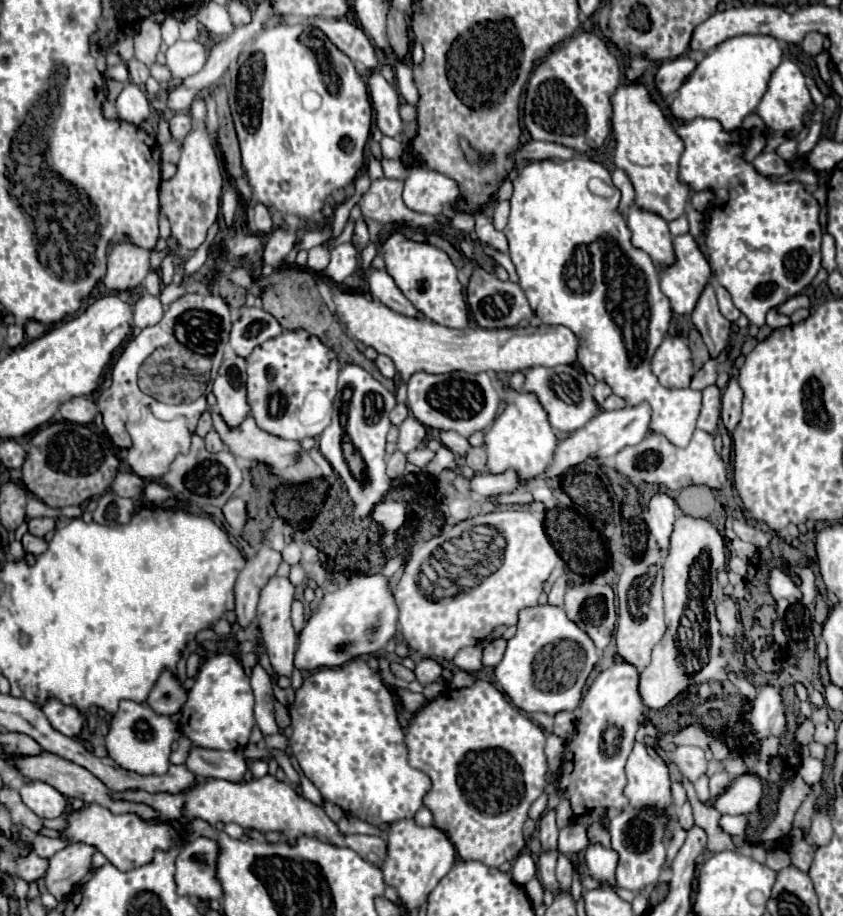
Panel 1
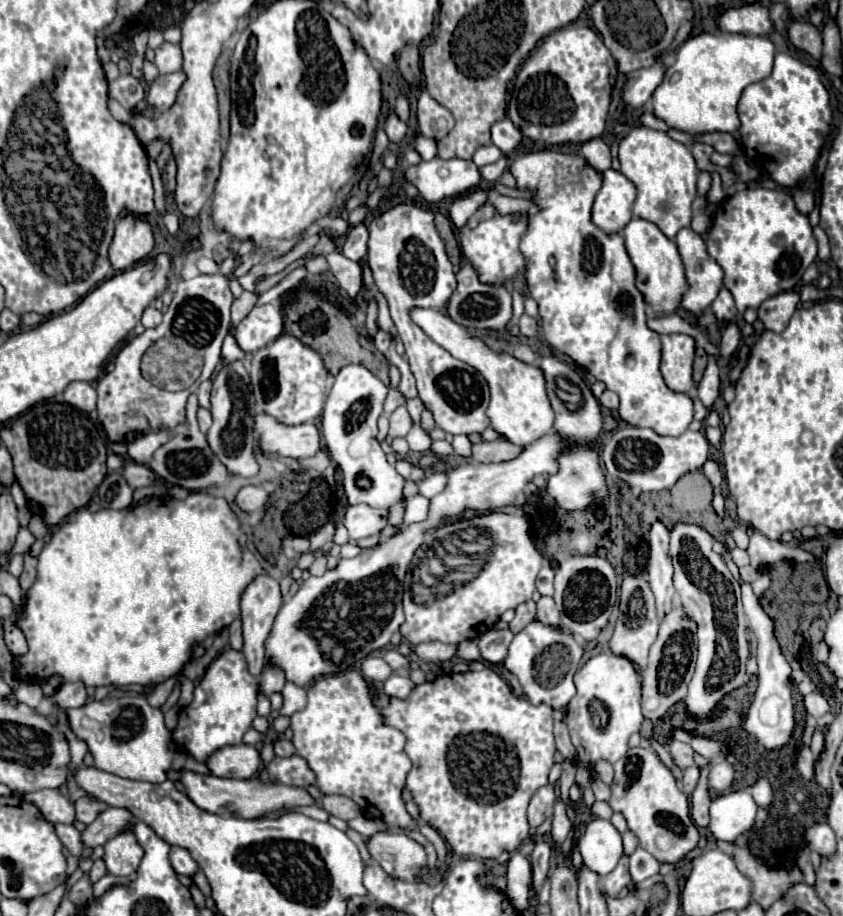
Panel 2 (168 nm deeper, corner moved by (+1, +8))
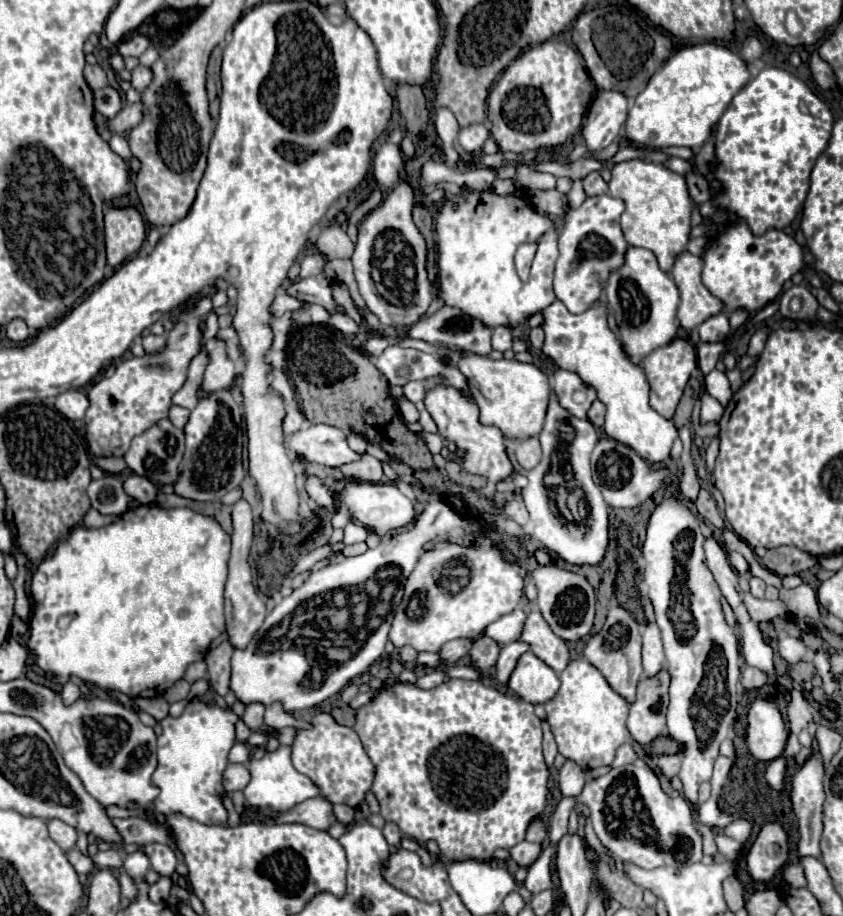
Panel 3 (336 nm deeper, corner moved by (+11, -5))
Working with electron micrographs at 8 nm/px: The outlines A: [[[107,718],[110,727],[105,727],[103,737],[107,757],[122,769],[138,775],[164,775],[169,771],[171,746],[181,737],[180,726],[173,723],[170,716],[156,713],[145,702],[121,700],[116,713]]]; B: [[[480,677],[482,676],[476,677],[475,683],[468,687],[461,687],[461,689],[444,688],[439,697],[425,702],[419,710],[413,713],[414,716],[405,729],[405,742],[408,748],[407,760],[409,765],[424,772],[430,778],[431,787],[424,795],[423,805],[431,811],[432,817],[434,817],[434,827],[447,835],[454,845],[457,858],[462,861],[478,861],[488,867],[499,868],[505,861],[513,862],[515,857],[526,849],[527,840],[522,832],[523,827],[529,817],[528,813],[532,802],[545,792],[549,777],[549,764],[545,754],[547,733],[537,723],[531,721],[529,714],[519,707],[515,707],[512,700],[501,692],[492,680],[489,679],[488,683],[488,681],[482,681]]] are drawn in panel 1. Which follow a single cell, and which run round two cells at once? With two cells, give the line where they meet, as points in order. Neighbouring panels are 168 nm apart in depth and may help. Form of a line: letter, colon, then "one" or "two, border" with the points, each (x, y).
A: one
B: one

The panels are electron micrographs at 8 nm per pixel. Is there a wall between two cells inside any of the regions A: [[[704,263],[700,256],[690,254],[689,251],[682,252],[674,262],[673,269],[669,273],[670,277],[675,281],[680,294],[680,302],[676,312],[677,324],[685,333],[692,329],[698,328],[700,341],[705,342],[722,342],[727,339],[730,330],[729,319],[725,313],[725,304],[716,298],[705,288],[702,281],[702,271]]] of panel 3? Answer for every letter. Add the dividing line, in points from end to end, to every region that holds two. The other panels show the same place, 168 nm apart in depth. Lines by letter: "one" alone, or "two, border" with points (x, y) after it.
A: two, border (724, 312), (711, 315), (698, 327)

